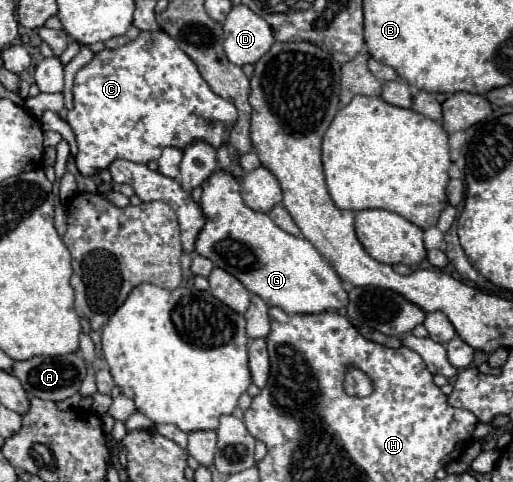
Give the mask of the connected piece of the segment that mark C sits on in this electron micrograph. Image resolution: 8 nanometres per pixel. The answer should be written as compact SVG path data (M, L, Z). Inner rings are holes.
M141 32L133 42L103 50L93 56L93 60L75 74L75 106L67 112L65 120L77 136L77 168L83 176L95 176L101 170L107 170L113 160L125 158L137 164L147 164L157 160L167 146L185 148L193 142L209 142L219 148L227 144L229 130L237 122L237 108L217 96L209 84L199 74L195 62L183 52L177 42L163 32Z

